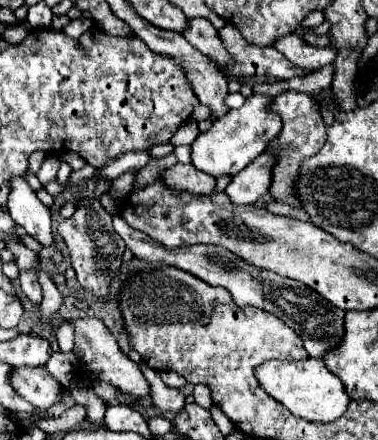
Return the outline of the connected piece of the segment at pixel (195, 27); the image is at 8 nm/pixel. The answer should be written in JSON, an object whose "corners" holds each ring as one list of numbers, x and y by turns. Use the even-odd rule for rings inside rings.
{"corners":[[189,18,187,20,187,28,181,32,181,36,193,48,197,48,205,56,213,58,215,62,219,62,219,66,231,64,231,56,223,48,223,44,221,44,221,40,217,36,215,26,207,18]]}

